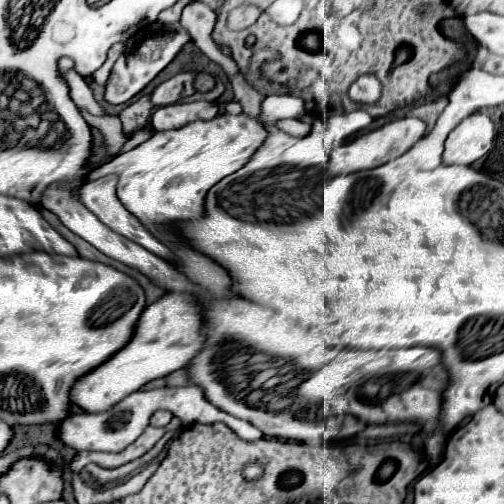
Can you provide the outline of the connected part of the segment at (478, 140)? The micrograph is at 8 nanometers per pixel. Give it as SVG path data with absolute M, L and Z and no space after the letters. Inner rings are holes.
M482 111L472 113L450 131L442 161L444 165L472 165L492 149L492 143L492 119Z

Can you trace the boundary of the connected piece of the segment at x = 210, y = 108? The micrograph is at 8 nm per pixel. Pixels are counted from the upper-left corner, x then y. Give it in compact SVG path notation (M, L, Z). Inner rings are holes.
M208 101L196 103L174 103L168 107L158 107L150 119L156 131L172 131L176 127L184 127L192 121L208 121L218 115L218 105Z

